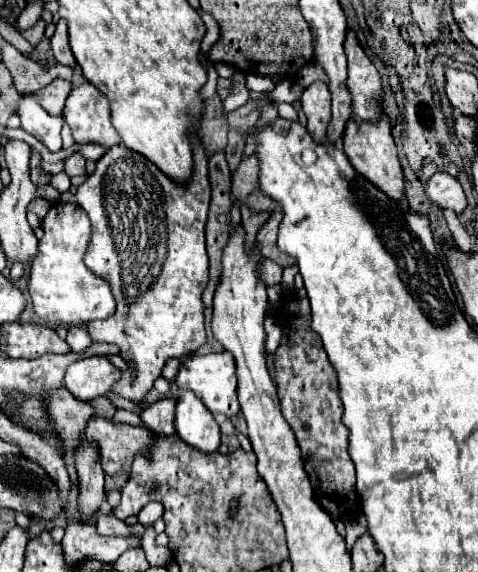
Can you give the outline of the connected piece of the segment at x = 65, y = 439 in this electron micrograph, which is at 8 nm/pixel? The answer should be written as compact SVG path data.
M60 386L58 392L54 392L50 400L46 400L46 404L50 404L50 420L54 420L54 428L58 428L58 436L62 436L62 444L66 444L66 452L62 456L76 452L84 442L82 432L86 422L94 416L94 406L84 400L74 400L74 396L70 396L70 392L66 392L64 386Z

